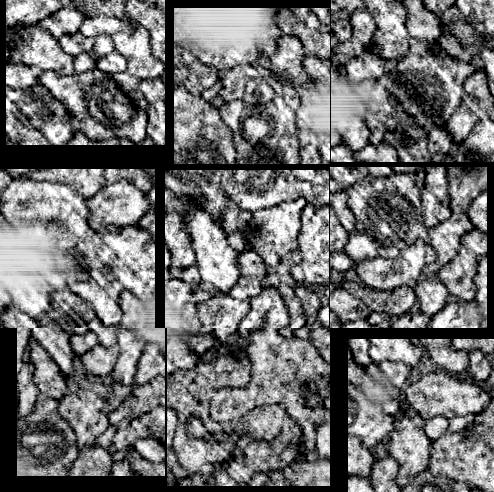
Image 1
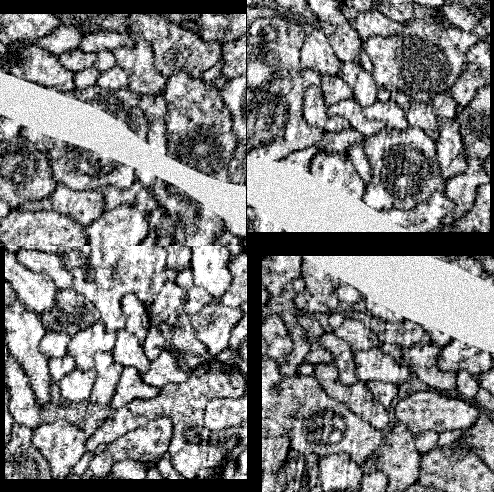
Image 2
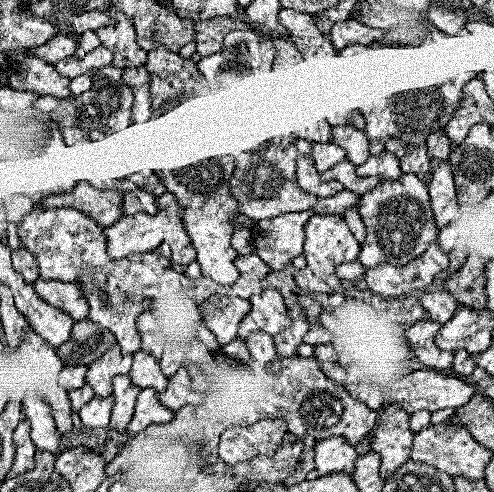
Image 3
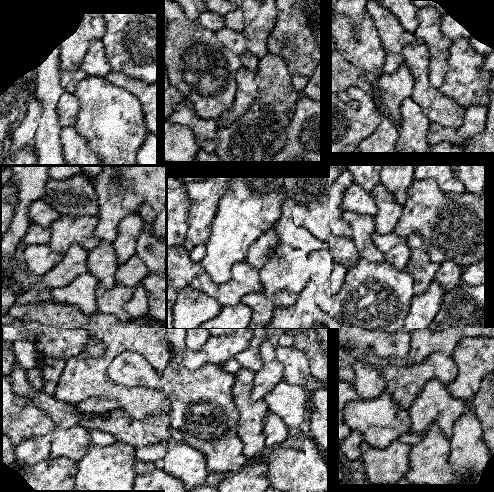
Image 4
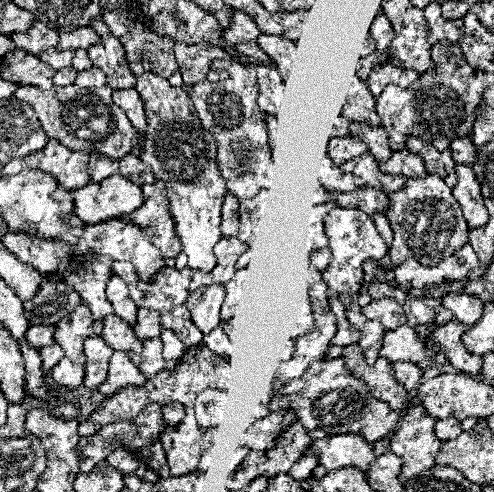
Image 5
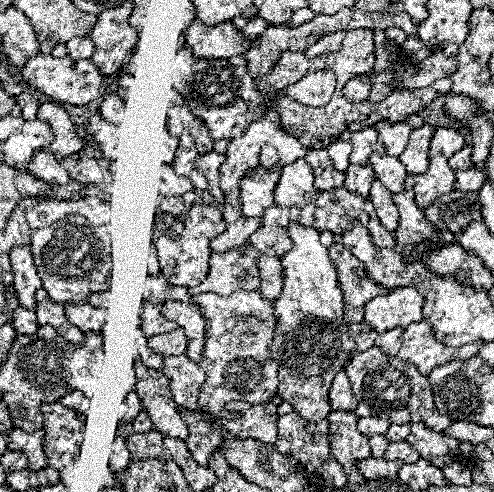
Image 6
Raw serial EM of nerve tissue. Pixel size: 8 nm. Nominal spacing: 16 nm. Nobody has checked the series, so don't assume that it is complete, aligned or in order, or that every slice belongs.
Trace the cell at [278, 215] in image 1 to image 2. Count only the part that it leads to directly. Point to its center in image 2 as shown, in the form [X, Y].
[277, 260]

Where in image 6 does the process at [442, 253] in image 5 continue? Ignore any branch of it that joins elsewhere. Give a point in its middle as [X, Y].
[71, 256]

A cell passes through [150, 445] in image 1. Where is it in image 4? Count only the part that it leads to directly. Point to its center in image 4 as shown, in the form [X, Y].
[26, 354]

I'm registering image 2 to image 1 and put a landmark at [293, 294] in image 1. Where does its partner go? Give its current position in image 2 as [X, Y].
[297, 321]

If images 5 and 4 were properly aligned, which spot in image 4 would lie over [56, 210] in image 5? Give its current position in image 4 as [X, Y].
[123, 139]

